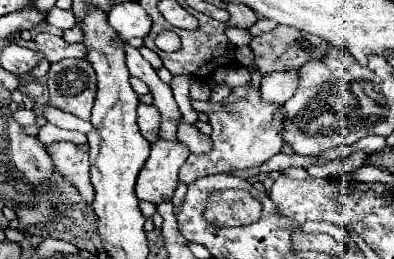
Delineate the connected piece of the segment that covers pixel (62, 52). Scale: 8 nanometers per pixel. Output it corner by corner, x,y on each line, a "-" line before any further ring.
38,34
34,42
50,62
58,62
62,58
84,58
86,54
84,44
68,44
54,34

